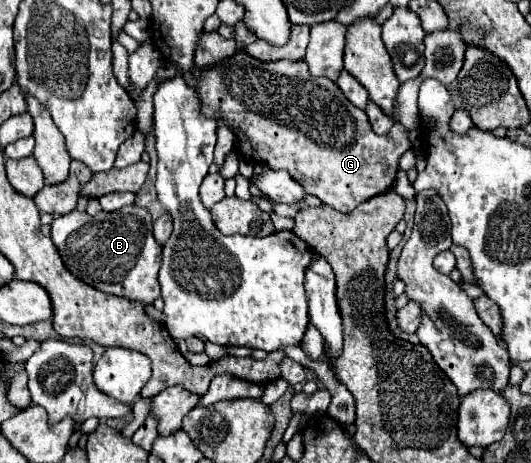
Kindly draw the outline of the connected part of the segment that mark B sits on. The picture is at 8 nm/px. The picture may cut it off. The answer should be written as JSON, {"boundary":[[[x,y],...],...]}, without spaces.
{"boundary":[[[133,204],[117,212],[99,212],[95,216],[73,210],[53,220],[51,240],[59,248],[69,272],[97,290],[141,304],[153,304],[153,300],[159,298],[157,272],[161,266],[161,246],[153,238],[153,222],[147,208]]]}

